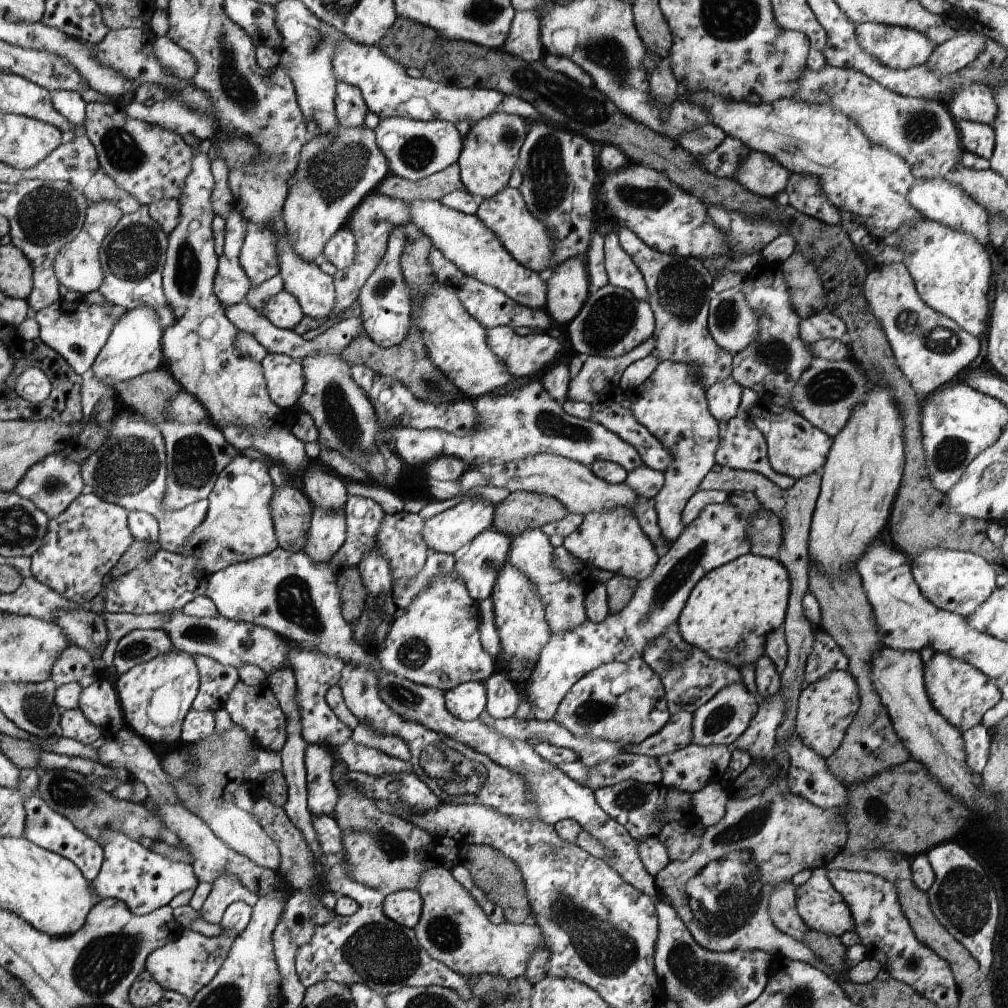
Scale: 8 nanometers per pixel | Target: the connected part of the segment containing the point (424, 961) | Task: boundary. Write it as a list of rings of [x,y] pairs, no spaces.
[[[313,816],[315,820],[315,828],[319,834],[320,852],[324,854],[320,858],[322,866],[326,873],[326,880],[338,896],[348,896],[358,902],[358,912],[352,916],[342,918],[337,915],[332,918],[331,922],[326,922],[322,926],[316,926],[314,934],[308,944],[300,946],[295,957],[295,970],[298,980],[302,982],[305,988],[318,984],[322,981],[333,981],[340,985],[350,987],[350,984],[364,984],[371,990],[376,990],[382,997],[388,994],[396,993],[396,990],[408,987],[428,987],[439,985],[456,991],[460,998],[470,1000],[475,997],[475,992],[467,980],[460,974],[452,971],[450,967],[438,962],[428,955],[428,952],[420,947],[419,940],[416,939],[415,931],[407,927],[401,927],[398,923],[393,922],[386,914],[384,914],[383,906],[387,896],[382,891],[374,890],[370,886],[364,886],[362,882],[358,882],[351,878],[351,872],[348,871],[346,856],[344,855],[344,836],[340,830],[339,823],[331,816]]]

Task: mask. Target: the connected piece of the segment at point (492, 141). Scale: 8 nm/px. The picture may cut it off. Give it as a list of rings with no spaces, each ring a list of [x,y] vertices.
[[[492,114],[472,123],[472,128],[464,139],[463,154],[458,161],[465,190],[479,197],[481,201],[496,198],[503,193],[508,188],[506,182],[526,138],[526,120],[520,116]]]

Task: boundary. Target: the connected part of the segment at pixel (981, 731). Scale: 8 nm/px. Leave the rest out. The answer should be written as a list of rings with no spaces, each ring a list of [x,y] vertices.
[[[982,724],[963,733],[968,770],[972,770],[974,774],[982,775],[986,764],[988,764],[993,735],[993,732]]]

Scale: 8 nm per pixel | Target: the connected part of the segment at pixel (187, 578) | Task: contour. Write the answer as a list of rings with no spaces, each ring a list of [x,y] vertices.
[[[160,552],[158,554],[158,562],[162,566],[162,570],[151,570],[149,567],[137,568],[122,574],[118,578],[112,578],[100,594],[104,599],[104,608],[102,613],[162,613],[172,610],[183,609],[188,602],[191,602],[196,594],[198,587],[196,570],[196,562],[198,558],[184,558],[180,553],[170,554],[171,552]]]

